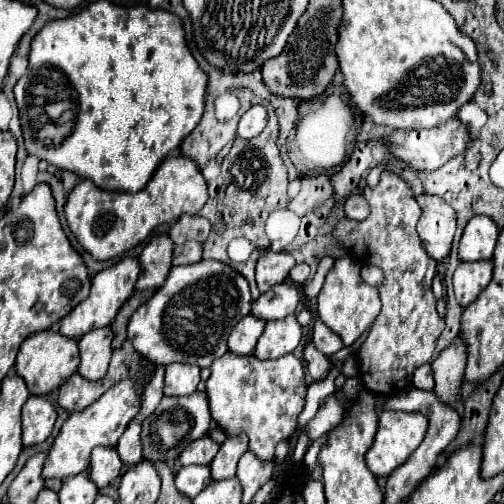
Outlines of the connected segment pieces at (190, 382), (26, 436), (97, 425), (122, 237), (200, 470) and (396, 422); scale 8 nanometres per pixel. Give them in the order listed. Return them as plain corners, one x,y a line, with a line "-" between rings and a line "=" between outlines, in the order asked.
170,363
166,367
164,377
164,395
172,397
192,395
198,383
200,383
200,367
192,367
188,363
=
32,395
22,407
22,443
24,447
44,443
52,433
56,409
46,397
=
120,381
116,383
108,393
104,393
96,403
86,407
84,411
70,413
70,417
64,421
60,433
56,435
48,457
42,467
44,479
64,479
70,475
78,475
88,469
90,465
90,451
98,445
104,447
116,447
118,439
126,431
128,423
136,417
140,411
142,401
142,389
136,389
132,381
=
166,157
160,167
156,169
156,173
152,175
148,187
144,187
142,191
130,195
130,193
110,193
110,191
102,191
98,189
94,183
90,181
80,181
68,195
68,201
64,205
64,213
66,213
66,221
70,231
76,235
76,239
80,241
80,245
98,261
106,261
106,259
114,259
118,255
122,255
124,251
136,247
138,243
142,243
148,233
152,229
156,229
162,223
170,223
176,221
180,215
196,215
204,203
208,199
208,191
206,191
206,181
198,169
198,165
188,159
188,157
=
188,465
188,467
180,467
174,483
176,489
186,495
186,497
196,497
204,487
208,487
210,483
210,469
206,465
=
382,411
378,419
376,439
366,453
366,465
376,477
388,477
396,467
406,463
406,459
422,443
428,429
428,419
422,413
402,413
402,411

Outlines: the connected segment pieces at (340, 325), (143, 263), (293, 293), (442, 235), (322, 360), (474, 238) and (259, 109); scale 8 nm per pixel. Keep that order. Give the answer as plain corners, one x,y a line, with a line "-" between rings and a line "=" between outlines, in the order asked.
350,255
336,259
334,267
326,275
322,291
318,293
318,317
342,339
346,347
358,343
358,339
364,335
364,331
374,323
376,315
380,313
378,289
360,279
360,269
362,263
358,259
352,259
=
156,235
146,243
138,257
140,277
136,281
136,289
158,289
164,283
172,267
172,249
174,243
168,235
=
280,283
276,287
272,287
270,291
262,293
252,303
250,315
264,319
264,321
284,319
286,315
294,313
298,301
300,301
300,289
294,287
292,283
=
422,193
416,197
422,207
422,217
418,223
418,235
424,249
436,261
442,261
452,247
456,231
456,211
448,205
446,199
436,195
=
312,341
306,343
304,347
304,361
308,363
308,373
312,375
312,379
322,379
326,375
326,371
330,369
330,361
326,355
322,355
314,345
=
472,217
460,239
460,259
462,261
482,261
492,259
498,239
498,227
488,217
=
254,105
252,109
248,109
242,115
242,119
238,123
238,129
236,129
236,135
240,139
250,139
250,137
254,139
266,127
266,121
268,121
266,107
264,105

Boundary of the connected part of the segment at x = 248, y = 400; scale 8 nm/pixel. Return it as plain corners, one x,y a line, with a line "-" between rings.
226,353
220,359
214,359
212,373
206,381
206,397
210,403
212,419
218,423
218,427
224,429
228,437
244,433
250,439
250,451
258,455
260,461
272,461
274,449
282,439
288,439
298,429
298,415
304,409
304,397
306,397
306,381
304,381
304,369
300,359
294,353
288,353
286,357
280,357
276,361
262,361
254,355
240,357
234,353

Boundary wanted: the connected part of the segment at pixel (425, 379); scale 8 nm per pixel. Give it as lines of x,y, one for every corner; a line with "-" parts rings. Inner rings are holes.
426,363
424,367
420,367
420,369
414,373
412,385
414,385
416,389
422,389
422,391
432,391
432,389
434,389
434,377
432,377
430,363

